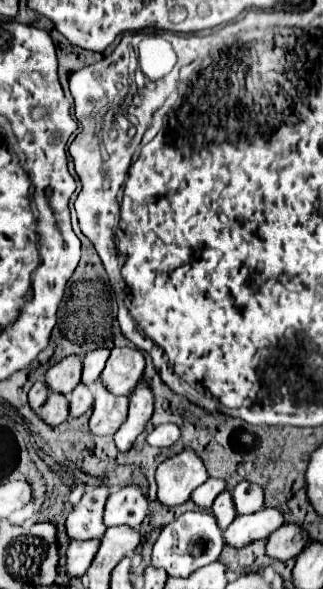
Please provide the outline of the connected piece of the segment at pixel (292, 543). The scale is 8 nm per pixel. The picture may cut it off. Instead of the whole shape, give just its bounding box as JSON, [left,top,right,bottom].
[265,524,307,560]

